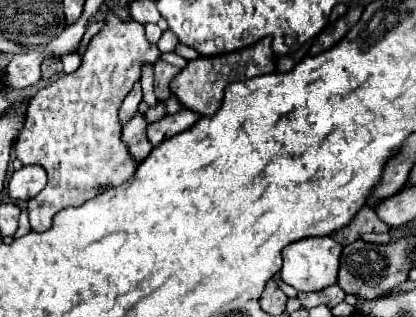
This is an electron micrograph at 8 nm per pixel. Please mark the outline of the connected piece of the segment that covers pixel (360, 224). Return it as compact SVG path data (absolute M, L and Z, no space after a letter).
M362 207L360 213L352 219L352 223L344 229L340 229L338 233L334 233L332 237L338 239L342 245L350 245L352 241L360 239L360 235L364 233L388 233L390 227L386 223L382 223L376 215L376 211L372 207Z

